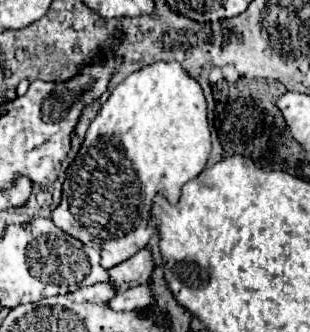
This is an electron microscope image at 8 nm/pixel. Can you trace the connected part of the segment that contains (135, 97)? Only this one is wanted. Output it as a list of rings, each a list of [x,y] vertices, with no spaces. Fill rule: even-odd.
[[[176,60],[142,66],[112,90],[92,120],[86,140],[66,172],[62,202],[52,212],[52,222],[72,238],[100,250],[100,264],[108,270],[148,244],[154,234],[154,228],[148,226],[154,194],[164,192],[166,198],[176,204],[182,186],[204,170],[208,156],[210,130],[202,86]]]

